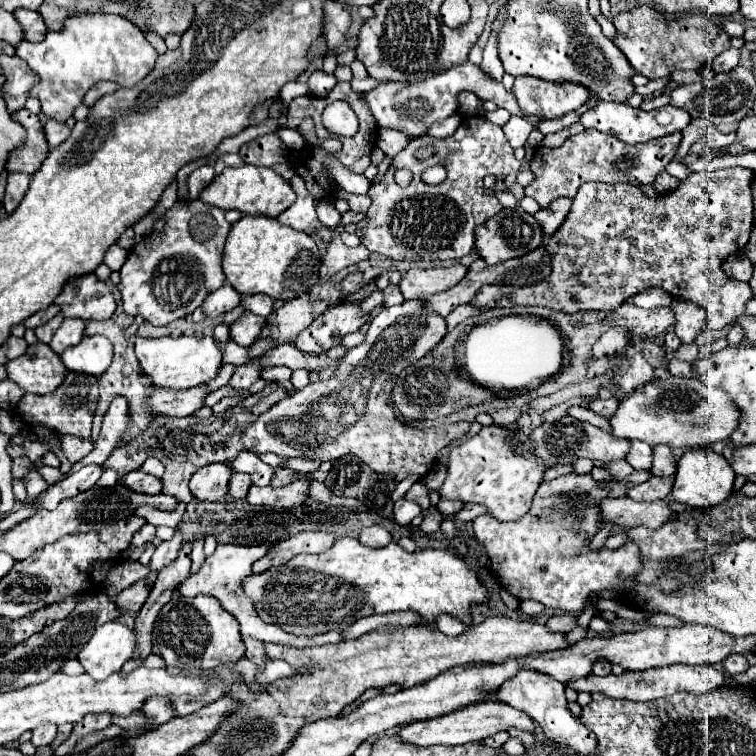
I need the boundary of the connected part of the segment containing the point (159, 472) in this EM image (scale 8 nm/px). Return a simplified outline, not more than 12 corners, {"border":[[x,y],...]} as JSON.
{"border":[[149,457],[143,467],[145,473],[163,477],[163,463]]}

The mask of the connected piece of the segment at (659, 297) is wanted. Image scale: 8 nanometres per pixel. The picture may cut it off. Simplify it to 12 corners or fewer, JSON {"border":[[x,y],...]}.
{"border":[[649,287],[629,299],[637,307],[669,307],[671,295]]}

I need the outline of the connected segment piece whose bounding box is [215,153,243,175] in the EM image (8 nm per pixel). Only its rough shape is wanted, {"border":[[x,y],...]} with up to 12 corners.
{"border":[[225,153],[215,161],[215,175],[229,165],[241,165],[239,153]]}

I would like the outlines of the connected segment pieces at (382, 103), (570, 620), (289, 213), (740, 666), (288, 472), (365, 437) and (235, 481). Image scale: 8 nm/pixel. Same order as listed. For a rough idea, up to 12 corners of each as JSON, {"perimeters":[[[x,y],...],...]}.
{"perimeters":[[[471,61],[393,93],[379,83],[363,99],[379,129],[425,137],[471,91],[535,127],[513,91]],[[553,615],[545,627],[569,633],[577,627],[575,615]],[[301,175],[291,179],[297,199],[277,219],[313,237],[317,213]],[[729,655],[723,667],[729,675],[745,673],[749,663],[741,655]],[[277,469],[271,485],[285,485],[299,479],[293,469]],[[425,299],[243,431],[253,453],[427,475],[459,421],[407,427],[393,377],[447,333]],[[233,473],[229,495],[243,499],[251,485],[249,473]]]}

